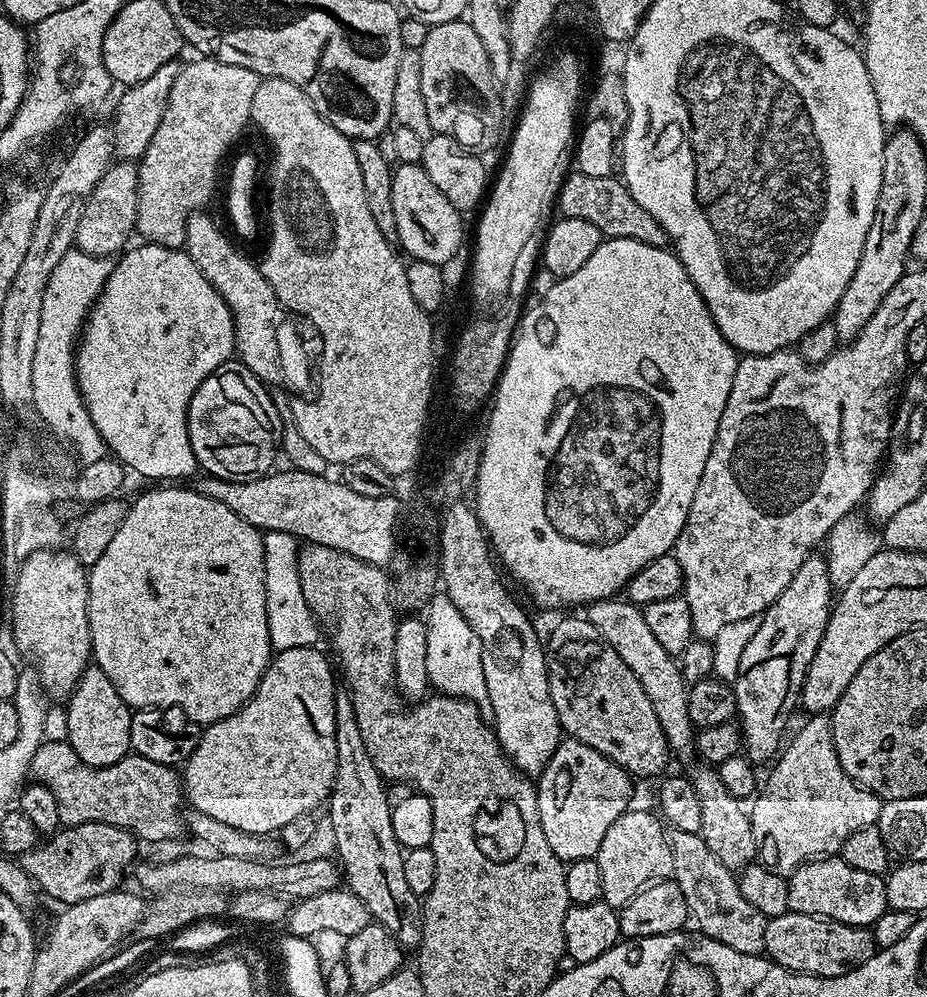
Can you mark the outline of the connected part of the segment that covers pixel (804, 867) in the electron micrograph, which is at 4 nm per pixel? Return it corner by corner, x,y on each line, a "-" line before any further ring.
839,858
810,860
795,868
787,877
790,902
788,911
811,916
824,916
827,920
846,922
850,926
866,928
876,923
888,911
884,876
866,874
866,870
854,870

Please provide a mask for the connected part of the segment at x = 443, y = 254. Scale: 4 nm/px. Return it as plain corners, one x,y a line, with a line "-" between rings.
420,164
395,165
392,174
392,193
394,194
394,226
399,247
411,259
434,262
441,266
448,263
460,252
464,240
465,217
450,201
439,192
438,186
430,182
426,170

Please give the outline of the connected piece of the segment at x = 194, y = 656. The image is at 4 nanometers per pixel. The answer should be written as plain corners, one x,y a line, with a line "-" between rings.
152,486
135,501
131,501
118,534
110,546
90,566
88,572
88,621
92,639
92,660
114,682
114,690
133,710
149,708
181,708
195,724
207,726
239,712
256,694
256,688
274,655
270,642
270,626
266,622
266,586
264,585
264,538
261,529
238,518
230,506
222,506
214,498
206,498
192,486

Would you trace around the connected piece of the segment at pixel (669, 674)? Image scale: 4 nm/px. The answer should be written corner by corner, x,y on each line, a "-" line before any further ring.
613,598
611,600
595,600
587,605
586,618
598,630
598,634
614,651
618,658
634,670
634,678
642,682
642,690
650,698
654,706
654,714
658,714
658,722
662,722
662,730
668,739
668,746
673,757
680,760
693,759
696,750
697,729
690,722
688,709
688,690
686,677
680,670
677,657
671,656
659,642
654,639
650,626
646,623
641,605
632,604
627,598

